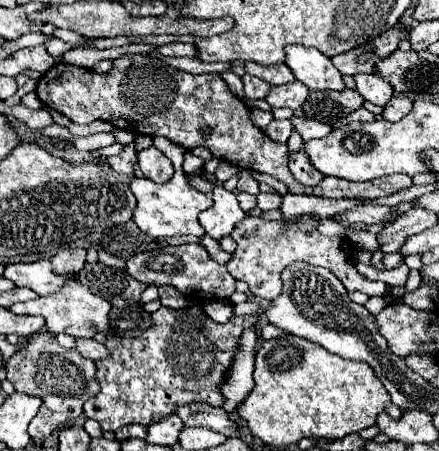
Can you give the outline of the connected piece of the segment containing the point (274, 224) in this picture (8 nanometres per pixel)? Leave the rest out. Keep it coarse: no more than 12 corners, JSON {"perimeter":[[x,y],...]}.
{"perimeter":[[245,217],[225,263],[265,301],[281,293],[293,261],[331,269],[369,297],[383,282],[355,271],[349,239],[301,223]]}

